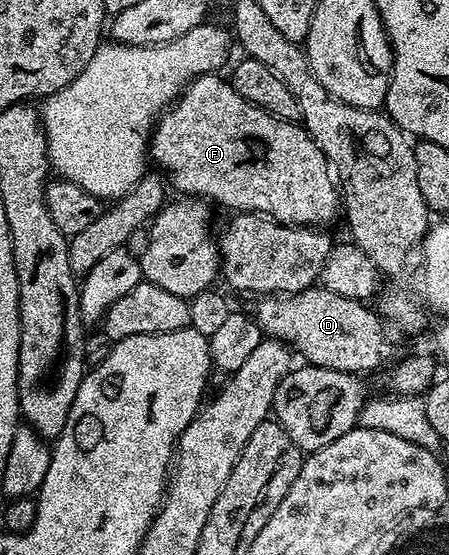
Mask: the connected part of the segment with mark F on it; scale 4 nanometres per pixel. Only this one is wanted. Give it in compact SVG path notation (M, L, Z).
M218 74L197 76L159 116L148 156L163 168L169 183L190 198L205 198L239 213L257 212L291 226L330 226L326 224L340 216L340 188L332 175L332 165L309 132L301 123L281 120L240 98L229 79Z

